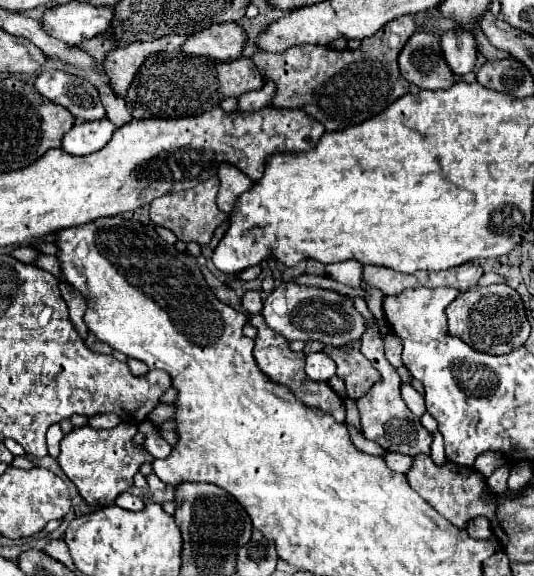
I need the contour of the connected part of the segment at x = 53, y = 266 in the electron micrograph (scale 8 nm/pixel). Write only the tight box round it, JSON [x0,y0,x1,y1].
[36,254,62,280]

